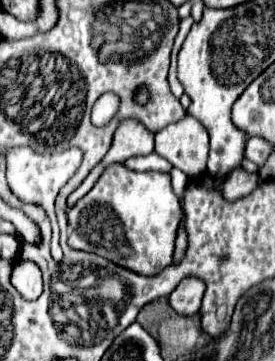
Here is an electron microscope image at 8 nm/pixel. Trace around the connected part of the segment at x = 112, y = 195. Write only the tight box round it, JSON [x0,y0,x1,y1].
[69,163,183,275]

